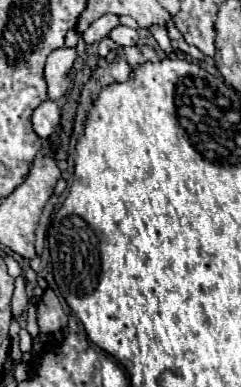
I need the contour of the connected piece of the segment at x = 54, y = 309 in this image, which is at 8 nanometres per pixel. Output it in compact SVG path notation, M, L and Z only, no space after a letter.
M44 290L42 294L42 300L38 302L38 326L40 326L40 332L44 334L52 334L52 332L58 332L66 326L66 314L60 306L60 300L56 298L54 290Z

